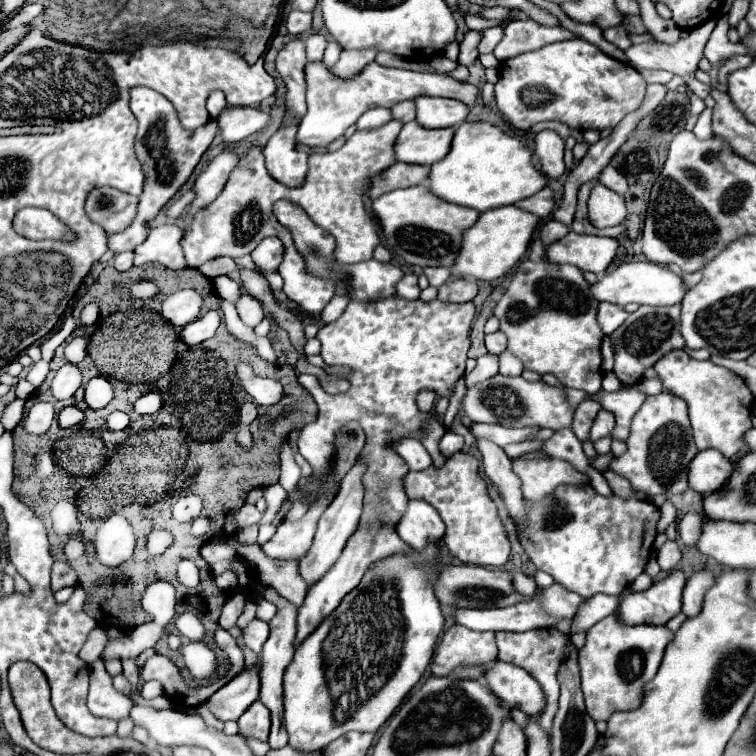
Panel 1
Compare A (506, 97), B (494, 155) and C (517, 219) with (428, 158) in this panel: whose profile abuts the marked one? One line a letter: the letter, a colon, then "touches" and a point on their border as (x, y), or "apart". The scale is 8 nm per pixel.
A: apart
B: touches (448, 149)
C: apart

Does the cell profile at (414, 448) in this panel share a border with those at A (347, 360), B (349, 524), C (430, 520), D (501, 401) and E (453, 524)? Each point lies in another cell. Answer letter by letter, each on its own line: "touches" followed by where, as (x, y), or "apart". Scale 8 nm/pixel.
A: touches (401, 455)
B: apart
C: apart
D: apart
E: touches (420, 469)

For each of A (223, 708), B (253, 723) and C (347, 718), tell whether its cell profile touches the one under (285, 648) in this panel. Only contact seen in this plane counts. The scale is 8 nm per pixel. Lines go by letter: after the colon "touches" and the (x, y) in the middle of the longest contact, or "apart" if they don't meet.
A: touches (259, 679)
B: touches (270, 717)
C: touches (282, 697)

